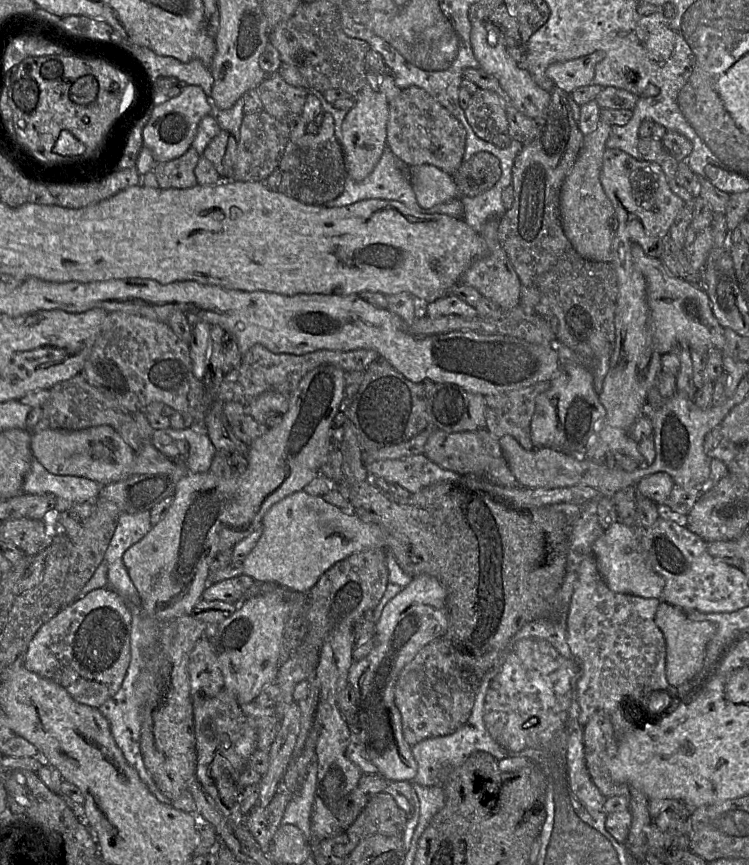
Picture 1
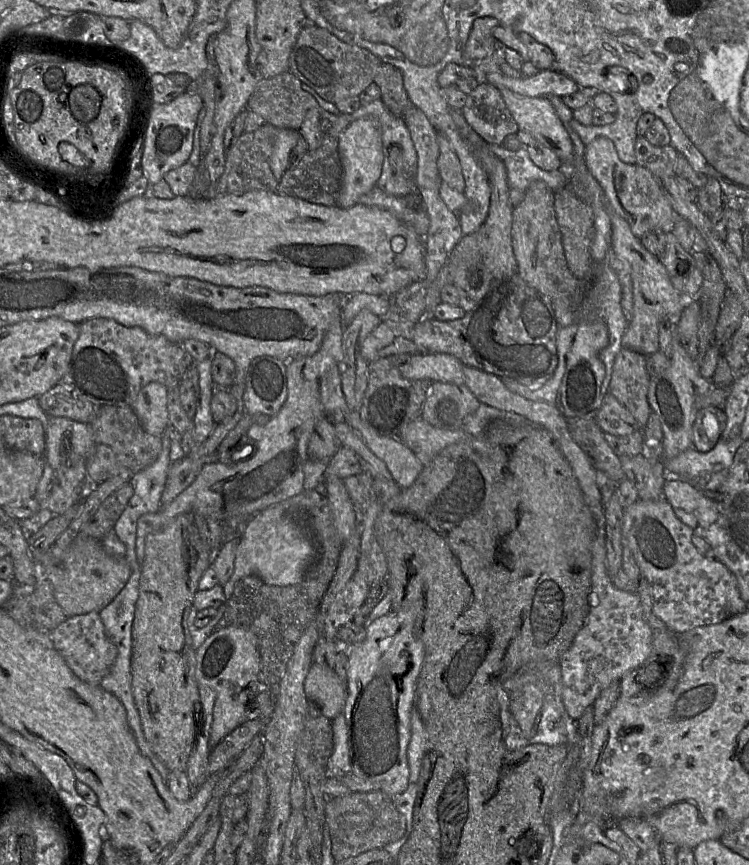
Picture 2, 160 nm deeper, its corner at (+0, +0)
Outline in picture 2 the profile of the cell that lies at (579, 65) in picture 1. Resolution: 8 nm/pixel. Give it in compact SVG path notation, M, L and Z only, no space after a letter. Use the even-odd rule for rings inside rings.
M544 70L538 72L533 76L522 78L513 78L505 75L502 72L489 73L485 76L485 78L477 75L476 79L478 80L478 84L488 83L496 87L498 90L507 88L515 93L528 97L547 97L553 95L563 98L565 96L575 93L580 88L573 79L571 79L564 73L556 70Z

